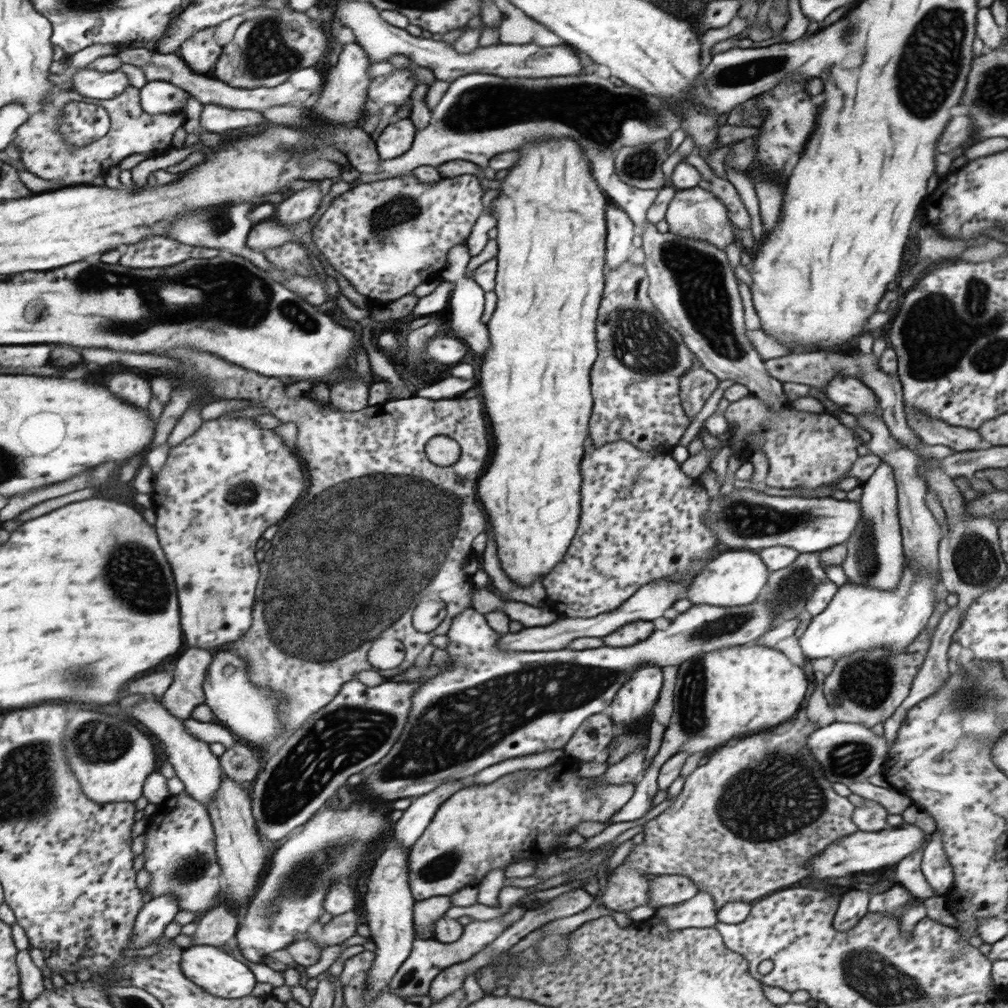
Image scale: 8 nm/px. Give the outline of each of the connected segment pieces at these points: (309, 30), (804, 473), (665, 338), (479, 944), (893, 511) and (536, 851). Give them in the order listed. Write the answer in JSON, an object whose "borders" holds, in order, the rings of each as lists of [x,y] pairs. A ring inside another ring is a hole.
{"borders":[[[[283,6],[277,10],[275,8],[259,8],[259,14],[261,16],[255,16],[255,20],[245,21],[239,26],[233,40],[222,48],[217,68],[212,74],[215,78],[235,88],[253,89],[279,86],[293,72],[317,64],[317,60],[323,56],[323,52],[329,46],[325,32],[318,24],[313,25],[313,19],[309,18],[305,12],[297,12],[297,10],[292,10],[291,6]]],[[[750,393],[745,398],[730,402],[724,411],[727,422],[729,440],[727,446],[737,447],[743,462],[759,448],[766,456],[768,473],[765,486],[773,488],[819,488],[823,484],[835,482],[845,476],[855,464],[857,452],[855,448],[863,443],[855,430],[847,426],[839,426],[839,420],[833,415],[823,412],[801,412],[786,407],[772,414],[765,402]]],[[[623,262],[619,264],[615,270],[605,270],[605,290],[603,290],[603,298],[601,298],[601,306],[599,306],[595,320],[595,339],[597,339],[597,360],[593,362],[590,370],[590,395],[593,396],[593,410],[591,410],[591,416],[588,422],[588,432],[591,437],[591,442],[594,447],[603,446],[609,442],[626,441],[631,442],[633,446],[640,447],[645,452],[664,453],[669,452],[677,442],[679,438],[683,436],[689,419],[681,410],[679,406],[679,396],[677,396],[677,378],[680,378],[687,369],[691,369],[693,364],[693,356],[691,352],[687,350],[686,343],[681,338],[680,333],[676,331],[672,326],[669,326],[665,322],[664,316],[656,306],[653,304],[648,294],[648,272],[645,268],[639,264],[632,264],[631,262]]],[[[503,915],[485,921],[471,920],[463,927],[461,936],[452,943],[415,939],[412,944],[412,952],[405,958],[404,964],[399,968],[399,972],[388,982],[389,990],[400,995],[401,998],[425,996],[425,994],[428,994],[431,980],[441,972],[441,969],[463,962],[478,953],[498,934],[501,934],[501,931],[504,931],[509,926],[509,922],[511,920],[503,920]]],[[[879,461],[873,474],[860,485],[862,520],[845,542],[846,557],[840,564],[846,582],[856,586],[875,587],[879,591],[893,591],[902,578],[904,552],[898,519],[897,489],[892,468]]],[[[562,758],[543,769],[516,771],[500,776],[489,784],[463,786],[449,795],[437,807],[430,823],[408,850],[408,882],[415,901],[431,896],[447,896],[468,884],[476,885],[493,868],[501,868],[519,860],[547,857],[557,846],[555,836],[559,832],[569,832],[569,828],[577,822],[591,820],[604,823],[610,820],[635,792],[634,783],[631,782],[597,786],[595,778],[577,776],[574,764]]]]}

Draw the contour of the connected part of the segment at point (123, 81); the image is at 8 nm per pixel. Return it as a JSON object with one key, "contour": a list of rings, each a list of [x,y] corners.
{"contour":[[[79,70],[79,74],[72,77],[73,88],[91,101],[106,103],[111,99],[121,97],[131,86],[129,75],[123,70],[113,72],[99,72],[97,70]]]}

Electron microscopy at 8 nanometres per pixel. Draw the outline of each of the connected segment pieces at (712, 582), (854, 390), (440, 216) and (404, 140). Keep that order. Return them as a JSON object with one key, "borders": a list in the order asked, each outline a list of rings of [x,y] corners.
{"borders":[[[[728,550],[713,558],[690,580],[683,596],[692,605],[737,607],[749,605],[764,593],[769,570],[760,555],[751,550]]],[[[835,376],[835,379],[827,382],[822,394],[847,414],[880,416],[880,411],[875,406],[875,393],[858,379]]],[[[471,174],[443,177],[431,186],[421,184],[413,175],[361,183],[333,199],[315,226],[314,244],[327,264],[347,278],[357,294],[365,296],[371,305],[390,303],[439,276],[453,245],[466,245],[477,216],[483,212],[481,196],[483,190]]],[[[408,118],[390,122],[374,141],[380,161],[395,159],[405,154],[414,140],[414,134],[414,127]]]]}

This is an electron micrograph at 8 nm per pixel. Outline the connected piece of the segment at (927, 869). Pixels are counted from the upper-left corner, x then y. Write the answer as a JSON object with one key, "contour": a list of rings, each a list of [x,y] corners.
{"contour":[[[930,834],[931,842],[923,848],[920,871],[935,896],[944,895],[952,886],[953,872],[949,863],[946,862],[943,846],[939,842],[939,834]]]}

